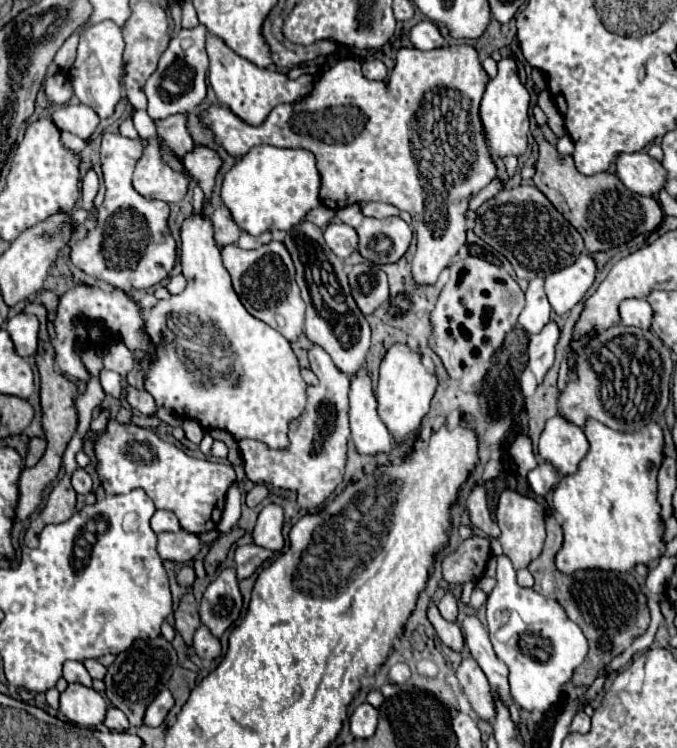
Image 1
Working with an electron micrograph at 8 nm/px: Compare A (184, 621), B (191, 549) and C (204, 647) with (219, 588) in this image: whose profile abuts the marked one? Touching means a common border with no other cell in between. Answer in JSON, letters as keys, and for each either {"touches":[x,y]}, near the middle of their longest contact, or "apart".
{"A":{"touches":[198,612]},"B":"apart","C":{"touches":[210,630]}}

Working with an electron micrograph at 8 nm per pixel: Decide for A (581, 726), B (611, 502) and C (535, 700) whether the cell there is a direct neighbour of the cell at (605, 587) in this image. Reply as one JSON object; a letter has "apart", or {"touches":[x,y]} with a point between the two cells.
{"A":"apart","B":{"touches":[581,569]},"C":{"touches":[571,620]}}

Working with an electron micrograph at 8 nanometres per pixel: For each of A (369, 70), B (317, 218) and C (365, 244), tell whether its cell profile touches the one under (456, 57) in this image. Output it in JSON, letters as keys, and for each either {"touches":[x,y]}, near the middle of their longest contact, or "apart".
{"A":{"touches":[366,77]},"B":{"touches":[328,208]},"C":{"touches":[348,205]}}

